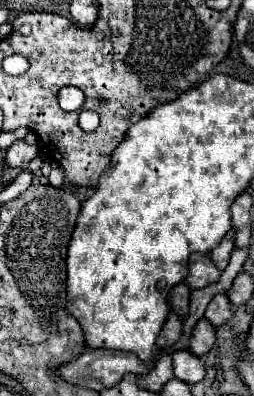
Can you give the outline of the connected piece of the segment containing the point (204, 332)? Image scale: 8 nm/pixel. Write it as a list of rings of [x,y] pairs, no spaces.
[[[200,319],[194,329],[192,329],[192,335],[190,335],[190,351],[196,353],[198,357],[208,353],[216,341],[214,337],[216,329],[206,321],[206,319]]]

